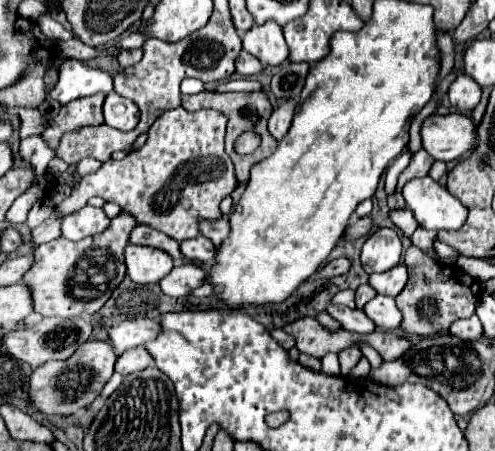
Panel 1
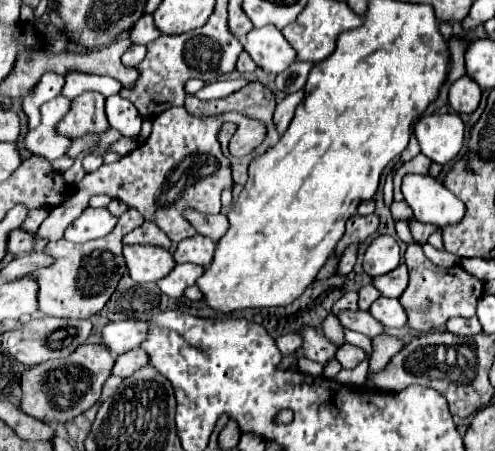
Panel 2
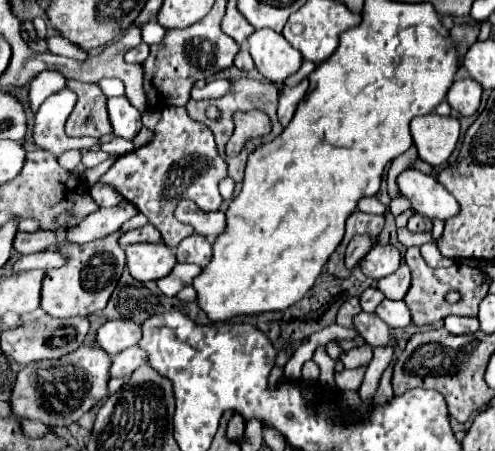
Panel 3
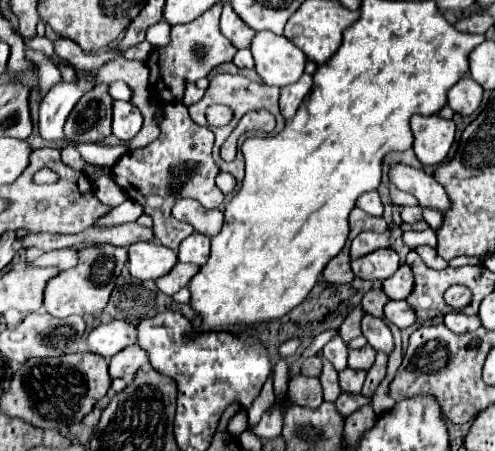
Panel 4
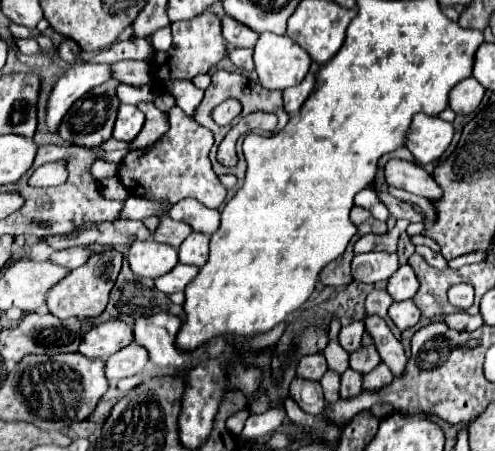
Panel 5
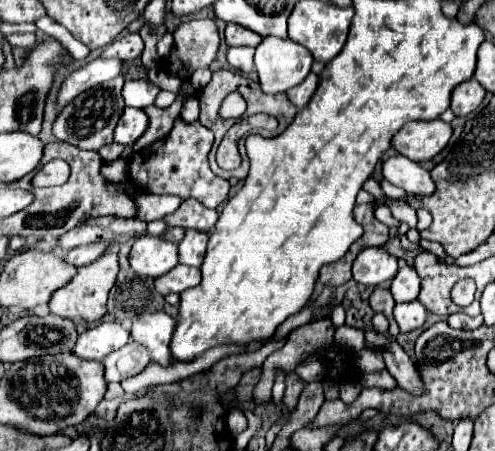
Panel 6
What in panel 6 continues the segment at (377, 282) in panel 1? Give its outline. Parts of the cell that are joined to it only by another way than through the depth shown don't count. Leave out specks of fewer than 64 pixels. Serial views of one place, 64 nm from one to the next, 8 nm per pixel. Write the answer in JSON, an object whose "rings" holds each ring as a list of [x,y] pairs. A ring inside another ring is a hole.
{"rings":[[[404,266],[398,270],[398,274],[392,280],[390,292],[396,302],[412,302],[420,294],[420,276],[414,268]]]}

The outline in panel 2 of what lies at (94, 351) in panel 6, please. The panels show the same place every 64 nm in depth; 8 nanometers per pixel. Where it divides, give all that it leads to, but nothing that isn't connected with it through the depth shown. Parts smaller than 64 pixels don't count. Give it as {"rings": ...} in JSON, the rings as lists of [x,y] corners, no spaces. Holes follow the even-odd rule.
{"rings":[[[124,320],[124,322],[110,322],[102,330],[102,344],[114,354],[122,354],[126,350],[138,348],[148,334],[148,322]]]}

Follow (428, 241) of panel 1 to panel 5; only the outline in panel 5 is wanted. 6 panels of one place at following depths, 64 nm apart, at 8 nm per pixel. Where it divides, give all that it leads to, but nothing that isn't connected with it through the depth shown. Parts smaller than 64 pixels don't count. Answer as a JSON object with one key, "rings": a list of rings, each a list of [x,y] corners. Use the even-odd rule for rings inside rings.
{"rings":[[[372,184],[372,188],[374,188],[374,192],[378,194],[378,198],[388,206],[390,214],[392,214],[396,220],[398,220],[398,218],[406,218],[408,222],[420,222],[420,220],[422,220],[422,216],[412,208],[412,204],[402,202],[402,200],[398,200],[398,198],[390,196],[388,192],[380,192],[380,190],[376,190],[374,184]]]}

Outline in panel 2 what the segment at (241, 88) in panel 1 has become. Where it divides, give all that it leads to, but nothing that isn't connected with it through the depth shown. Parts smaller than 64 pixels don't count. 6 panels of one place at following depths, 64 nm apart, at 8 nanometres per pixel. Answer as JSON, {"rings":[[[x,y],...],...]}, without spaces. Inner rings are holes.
{"rings":[[[238,78],[238,80],[216,80],[206,84],[202,90],[196,92],[196,96],[200,100],[212,100],[212,98],[224,98],[236,90],[240,90],[242,86],[246,86],[248,80],[246,78]]]}

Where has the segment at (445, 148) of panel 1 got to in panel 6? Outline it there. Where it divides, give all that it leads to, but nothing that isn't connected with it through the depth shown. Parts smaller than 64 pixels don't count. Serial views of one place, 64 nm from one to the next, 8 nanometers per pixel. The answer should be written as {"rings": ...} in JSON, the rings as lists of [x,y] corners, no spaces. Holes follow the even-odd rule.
{"rings":[[[442,120],[408,122],[392,138],[392,148],[414,162],[424,162],[434,158],[448,144],[450,136],[452,128]]]}

